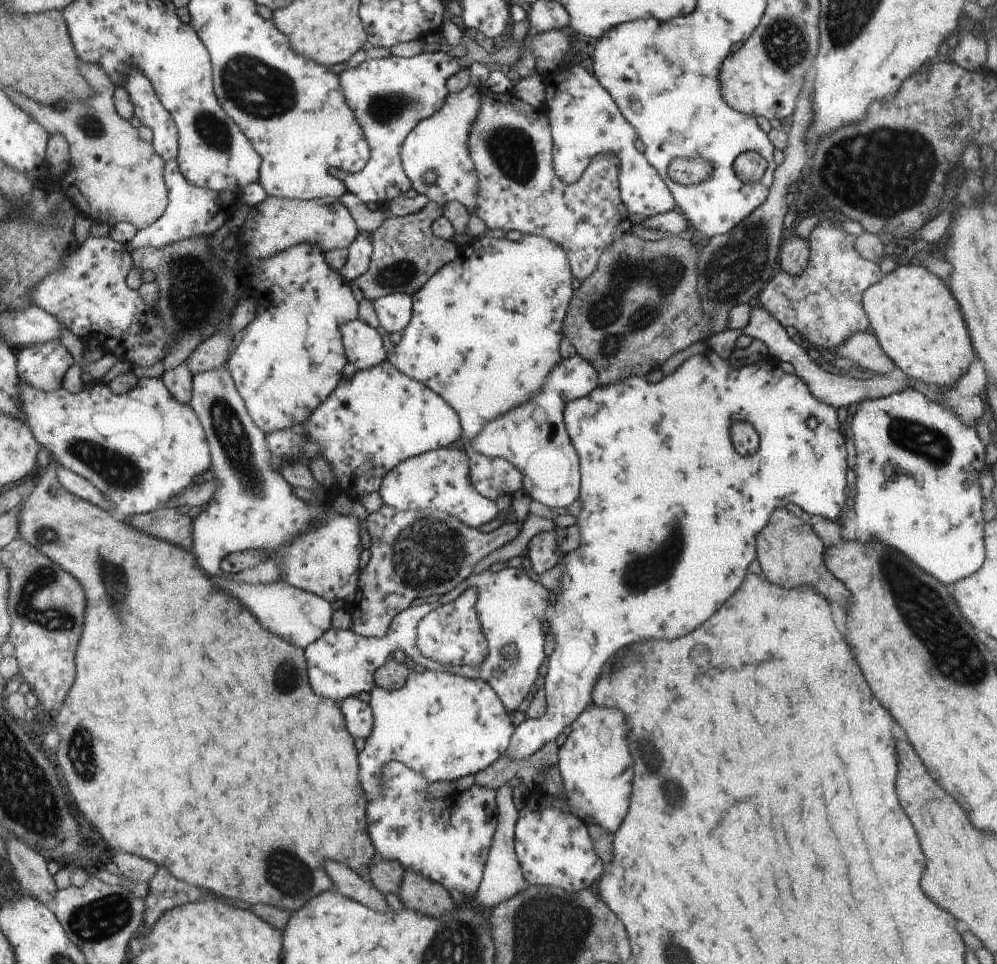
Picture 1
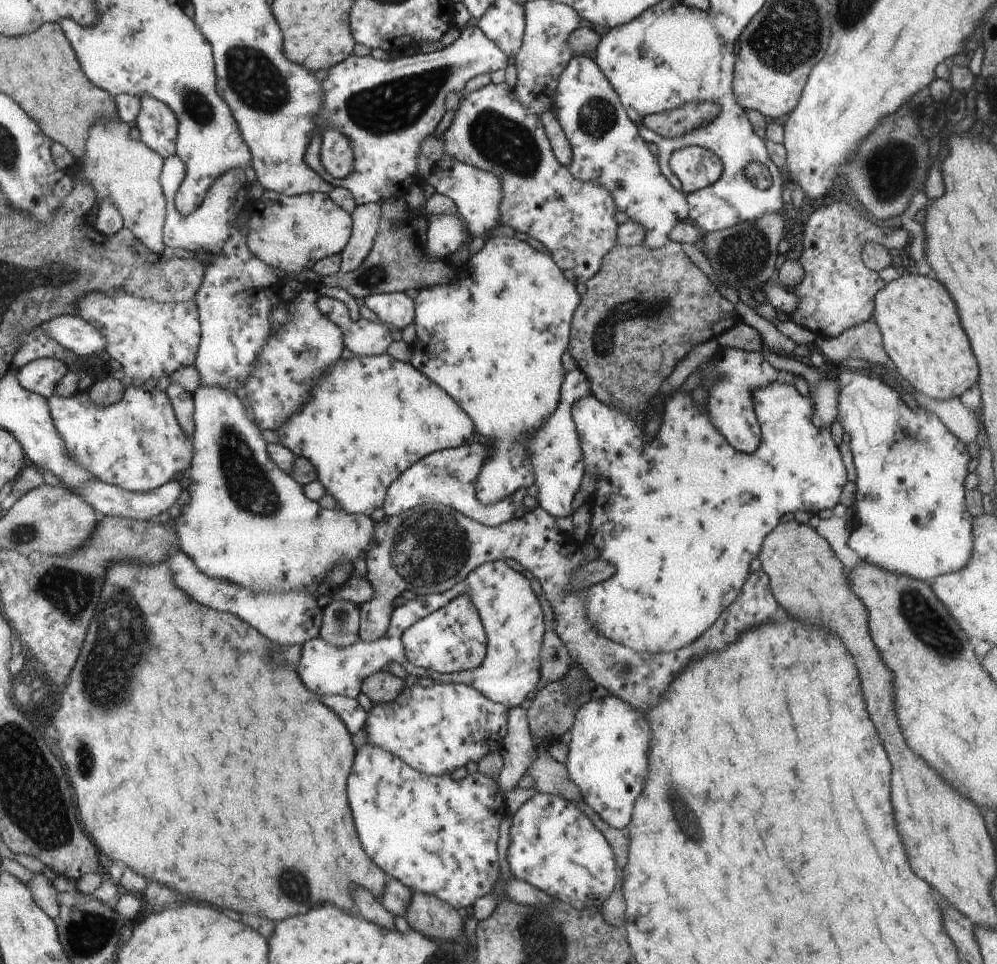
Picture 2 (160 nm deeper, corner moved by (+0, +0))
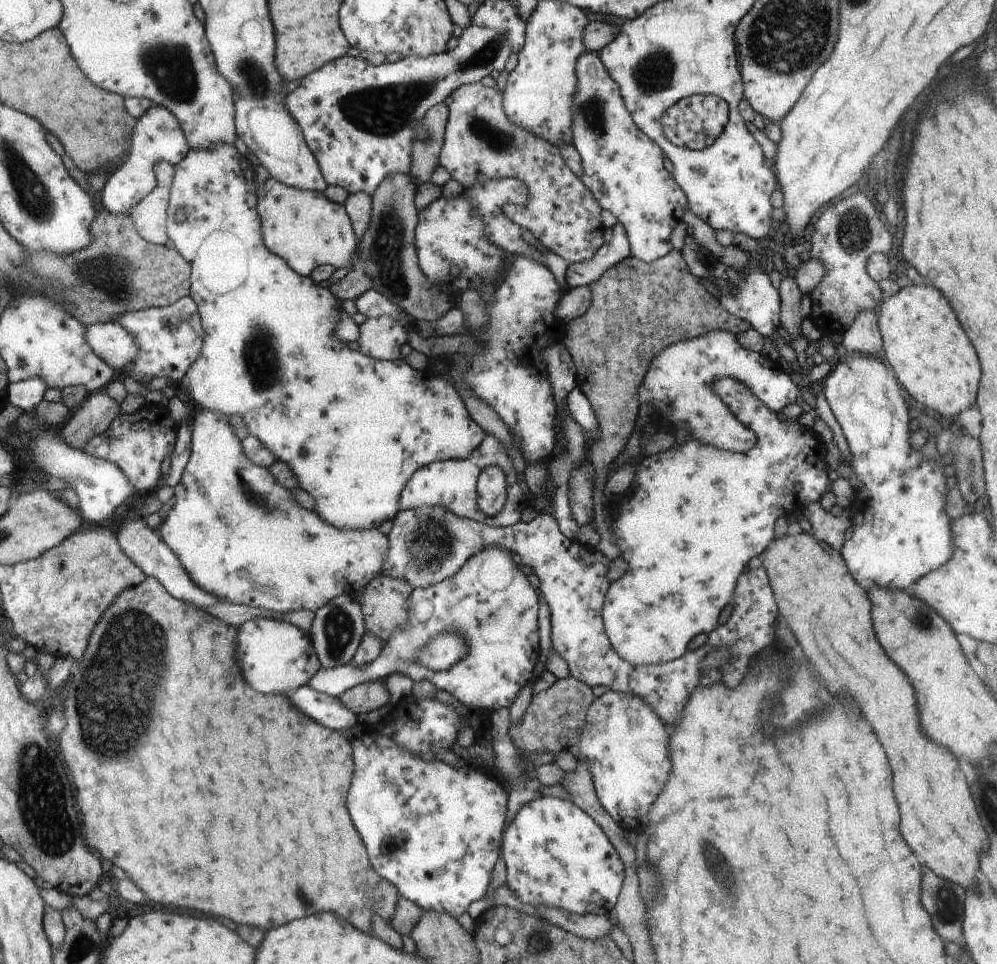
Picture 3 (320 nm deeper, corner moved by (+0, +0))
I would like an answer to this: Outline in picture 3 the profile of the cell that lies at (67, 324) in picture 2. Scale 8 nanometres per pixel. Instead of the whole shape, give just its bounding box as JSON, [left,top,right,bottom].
[84,323,138,370]

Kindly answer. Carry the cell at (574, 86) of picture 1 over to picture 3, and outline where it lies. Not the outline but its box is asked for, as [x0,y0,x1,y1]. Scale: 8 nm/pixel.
[572,52,689,262]

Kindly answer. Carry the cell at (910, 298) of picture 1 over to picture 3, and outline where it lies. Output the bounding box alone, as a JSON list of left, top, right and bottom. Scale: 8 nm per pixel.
[878,286,980,418]

